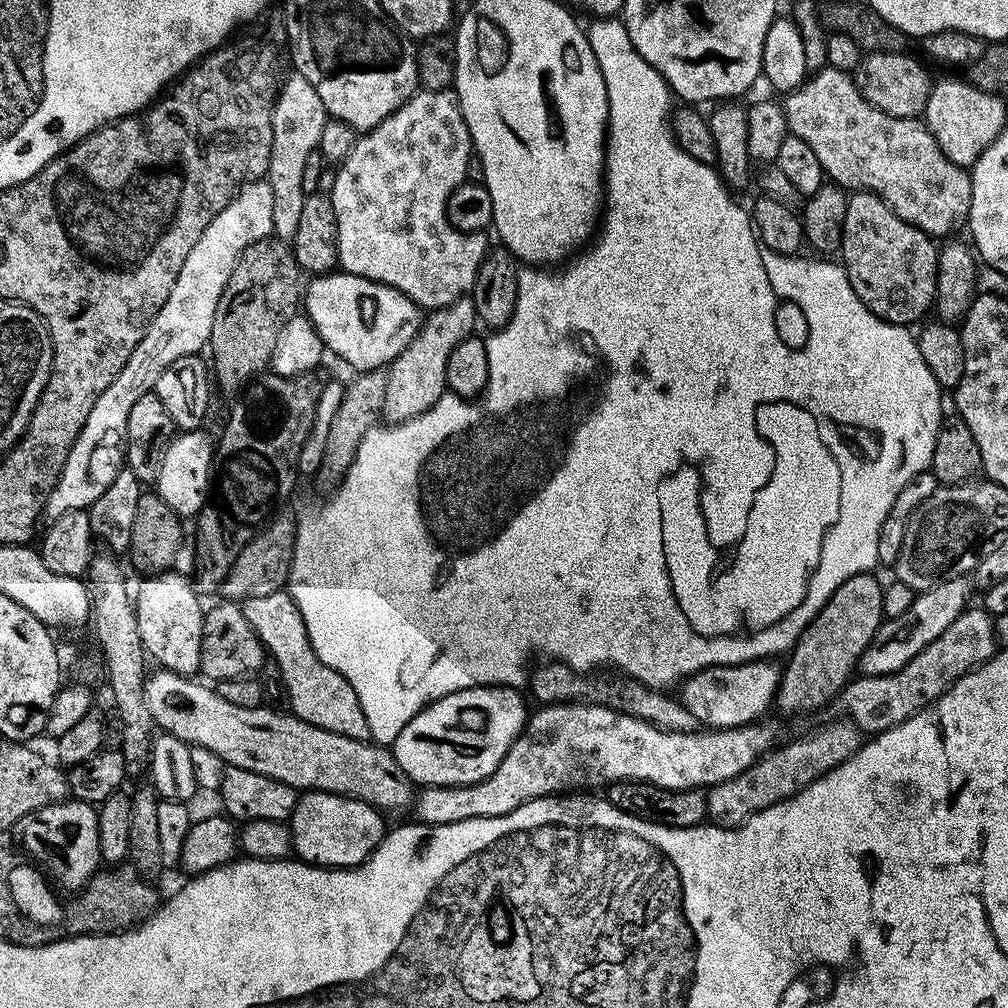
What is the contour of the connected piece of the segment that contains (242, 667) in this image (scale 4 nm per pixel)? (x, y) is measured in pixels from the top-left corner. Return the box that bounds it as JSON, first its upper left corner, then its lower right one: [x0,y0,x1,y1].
[200,602,266,682]

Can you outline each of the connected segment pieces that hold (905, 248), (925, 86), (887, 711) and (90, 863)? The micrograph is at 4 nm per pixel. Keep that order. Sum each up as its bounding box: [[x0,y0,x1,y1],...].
[[838,192,939,326],[854,52,933,120],[838,606,998,734],[18,798,101,889]]

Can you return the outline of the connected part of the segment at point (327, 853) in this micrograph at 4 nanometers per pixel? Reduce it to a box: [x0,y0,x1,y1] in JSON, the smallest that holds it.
[292,791,386,868]

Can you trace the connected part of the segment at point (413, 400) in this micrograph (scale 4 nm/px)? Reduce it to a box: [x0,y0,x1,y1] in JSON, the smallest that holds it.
[383,294,478,422]

